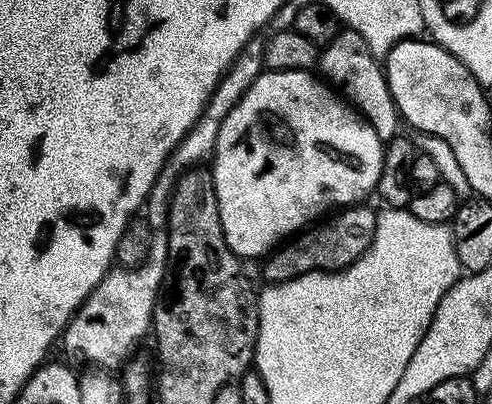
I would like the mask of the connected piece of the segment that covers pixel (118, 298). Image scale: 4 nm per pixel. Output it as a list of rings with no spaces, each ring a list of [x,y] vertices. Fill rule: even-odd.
[[[260,36],[251,38],[241,48],[227,67],[225,74],[219,79],[215,91],[211,91],[191,131],[187,131],[187,135],[183,135],[183,139],[179,139],[179,143],[171,151],[165,166],[161,168],[160,175],[151,187],[149,200],[143,206],[143,216],[149,222],[149,228],[153,230],[147,259],[134,269],[110,268],[103,280],[93,288],[91,295],[87,295],[87,299],[69,320],[63,334],[63,341],[73,345],[69,349],[71,356],[78,357],[81,361],[89,361],[85,363],[98,369],[117,371],[134,356],[133,348],[147,337],[153,324],[153,308],[167,276],[169,235],[165,228],[169,223],[169,199],[173,196],[177,179],[187,170],[200,166],[212,158],[213,150],[217,148],[219,127],[223,127],[223,119],[227,119],[235,103],[243,99],[251,83],[255,83],[257,76],[265,69],[264,50],[265,43]]]

